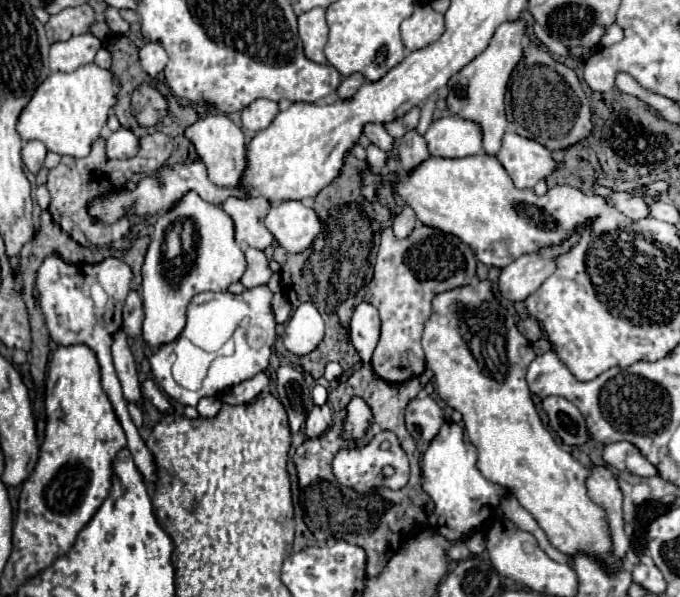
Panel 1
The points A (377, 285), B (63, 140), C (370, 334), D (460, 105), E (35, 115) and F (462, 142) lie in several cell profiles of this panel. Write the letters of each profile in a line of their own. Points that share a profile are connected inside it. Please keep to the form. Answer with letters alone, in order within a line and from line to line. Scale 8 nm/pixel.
A
B E
C
D
F

